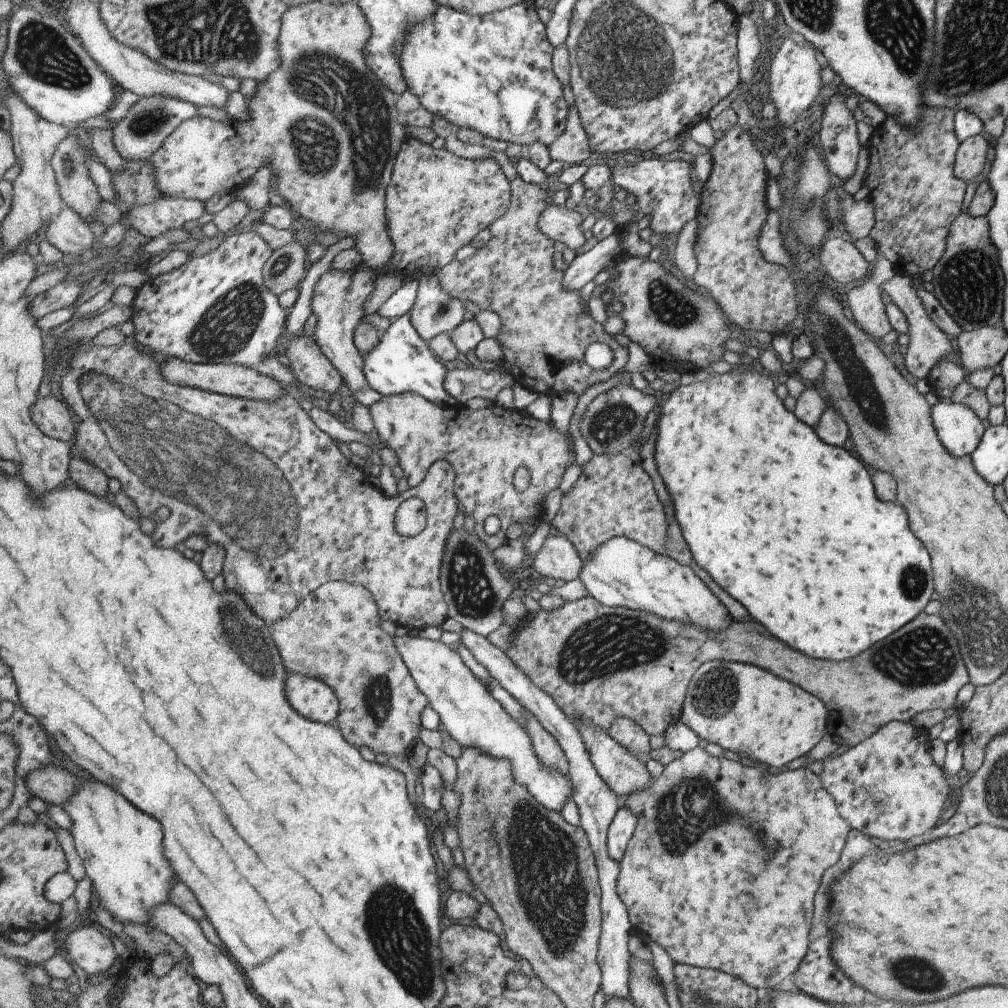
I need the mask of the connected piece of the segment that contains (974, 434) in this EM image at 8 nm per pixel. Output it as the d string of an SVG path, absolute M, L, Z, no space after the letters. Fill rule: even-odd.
M944 399L930 409L931 422L943 448L954 457L970 455L984 431L975 413Z

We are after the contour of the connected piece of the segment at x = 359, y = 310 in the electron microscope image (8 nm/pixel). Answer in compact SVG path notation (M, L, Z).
M365 266L344 273L331 272L331 269L321 276L313 291L312 308L313 314L317 316L315 337L325 356L340 370L349 392L361 392L371 386L364 371L364 358L354 341L354 334L365 314L363 304L375 288L375 277Z

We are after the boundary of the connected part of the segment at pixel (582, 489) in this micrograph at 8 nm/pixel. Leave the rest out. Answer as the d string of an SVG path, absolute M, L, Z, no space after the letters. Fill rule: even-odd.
M628 452L616 455L593 455L582 465L582 472L551 521L558 532L575 546L583 561L597 547L613 537L627 537L651 552L666 554L666 532L663 508L655 495L651 478Z

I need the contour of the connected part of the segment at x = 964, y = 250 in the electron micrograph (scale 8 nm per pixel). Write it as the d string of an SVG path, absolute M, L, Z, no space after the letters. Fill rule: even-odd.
M959 214L948 226L948 235L941 258L932 268L932 293L943 310L962 331L969 332L982 326L995 326L1001 318L1001 290L1003 280L995 248L987 236L987 220Z

